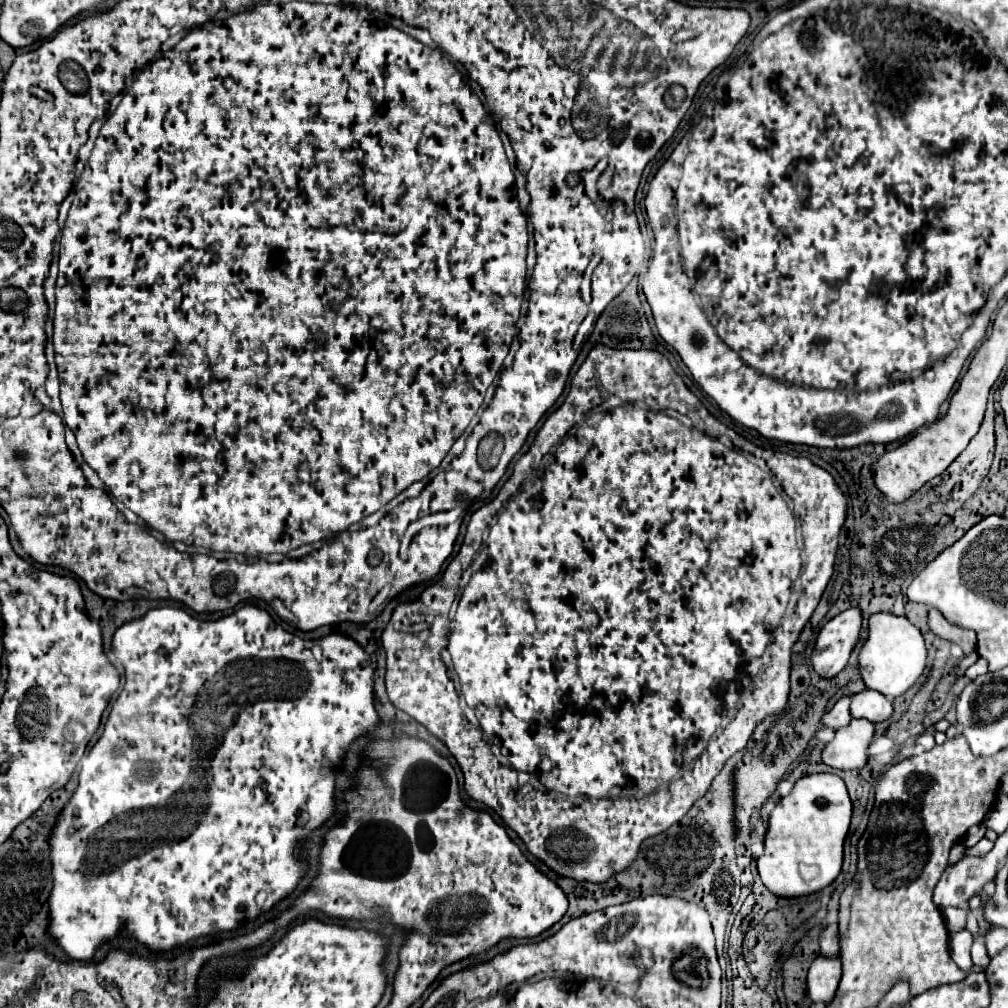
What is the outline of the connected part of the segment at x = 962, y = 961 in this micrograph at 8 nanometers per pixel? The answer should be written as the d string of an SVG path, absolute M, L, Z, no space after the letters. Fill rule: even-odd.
M961 930L961 932L951 934L951 942L949 942L951 956L953 956L955 964L957 964L961 970L965 970L965 972L969 972L969 968L973 966L971 954L969 954L971 944L973 944L973 936L971 936L967 930Z

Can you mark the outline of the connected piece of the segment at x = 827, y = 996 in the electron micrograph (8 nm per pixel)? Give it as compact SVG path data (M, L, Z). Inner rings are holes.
M817 956L807 974L807 996L815 1004L823 1002L825 1006L829 1006L829 1002L833 1000L833 996L837 992L839 978L841 978L839 956L835 956L835 958Z

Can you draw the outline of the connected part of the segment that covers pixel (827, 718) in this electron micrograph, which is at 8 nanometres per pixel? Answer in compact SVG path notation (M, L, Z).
M841 696L835 706L823 714L821 722L825 726L831 726L831 728L841 728L841 726L849 726L851 722L851 712L849 712L849 702L851 698L849 696Z

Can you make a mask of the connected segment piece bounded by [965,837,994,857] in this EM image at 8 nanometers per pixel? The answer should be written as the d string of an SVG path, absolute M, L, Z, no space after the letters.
M984 837L972 848L967 848L965 855L977 857L984 856L993 848L993 845L994 843L992 841Z

